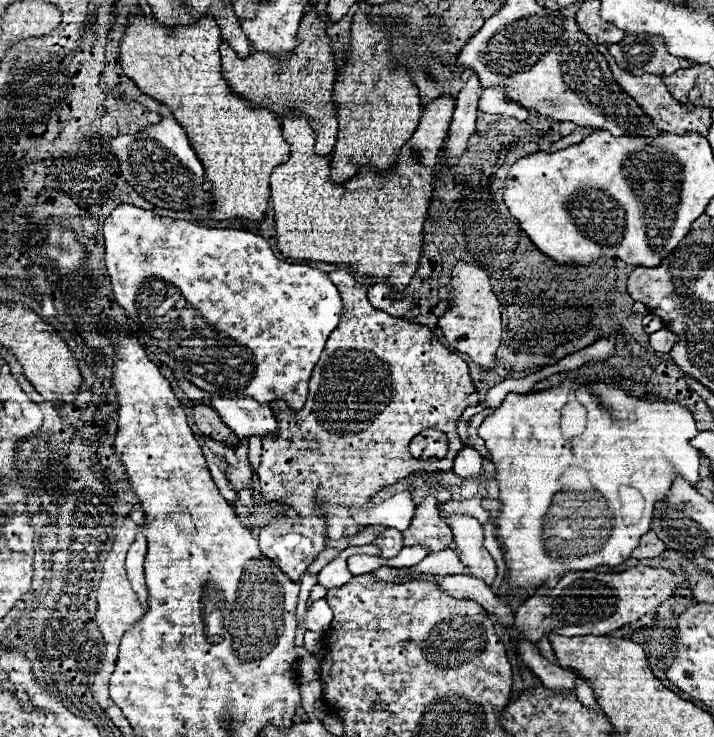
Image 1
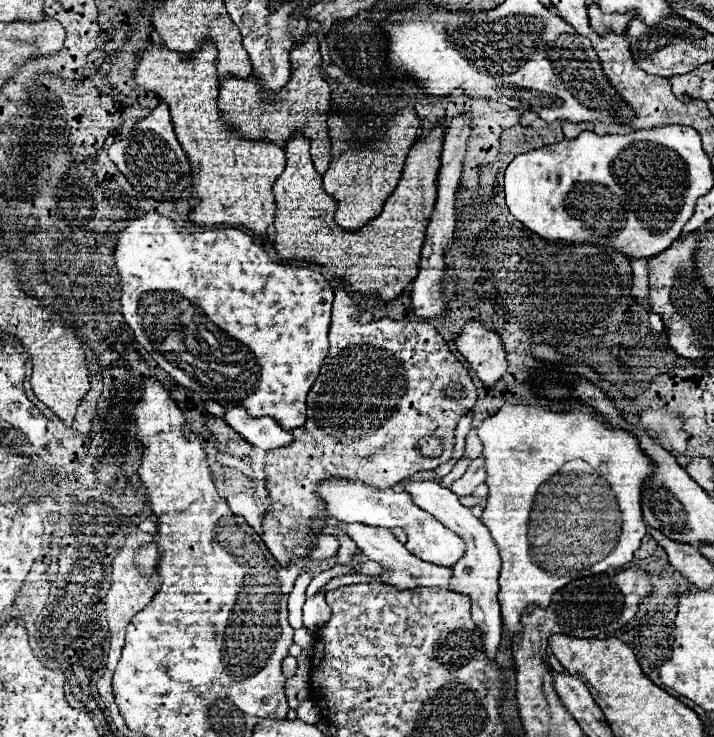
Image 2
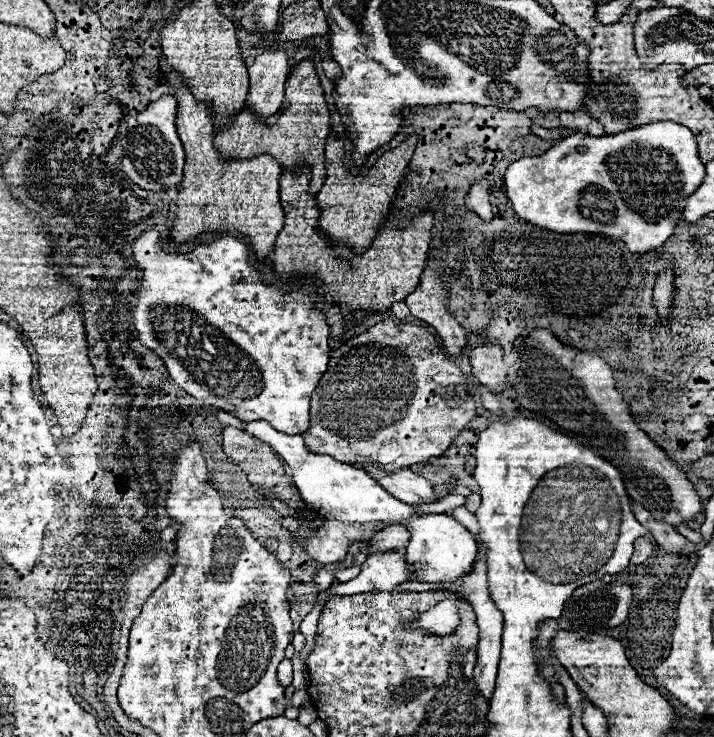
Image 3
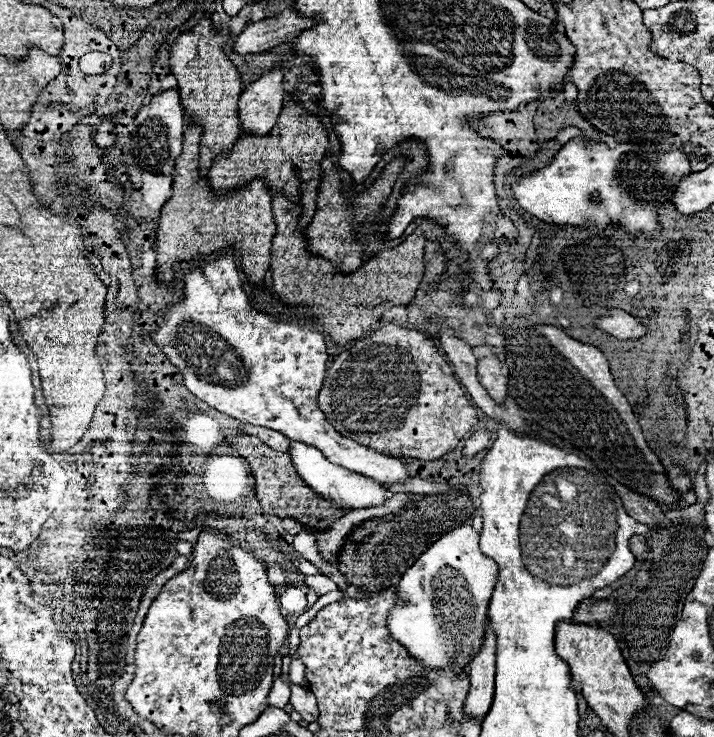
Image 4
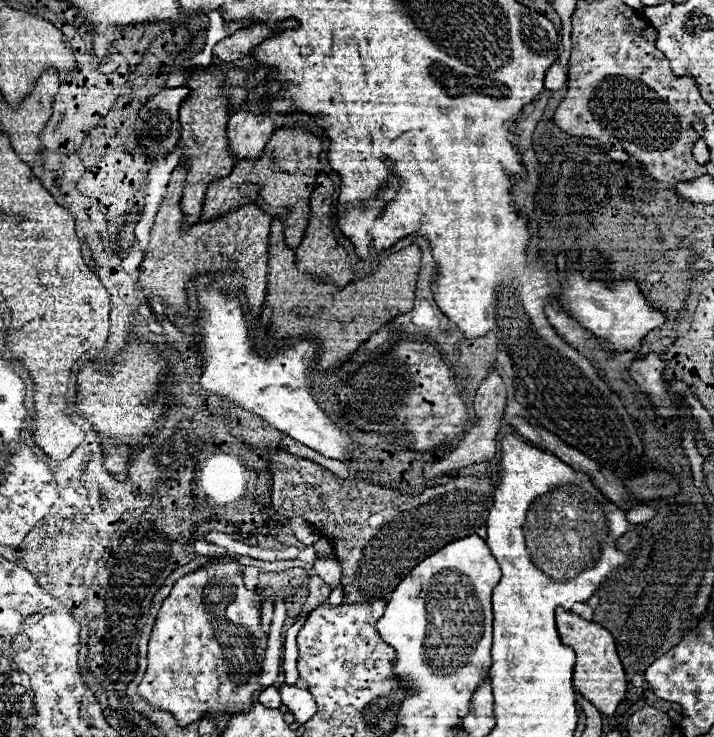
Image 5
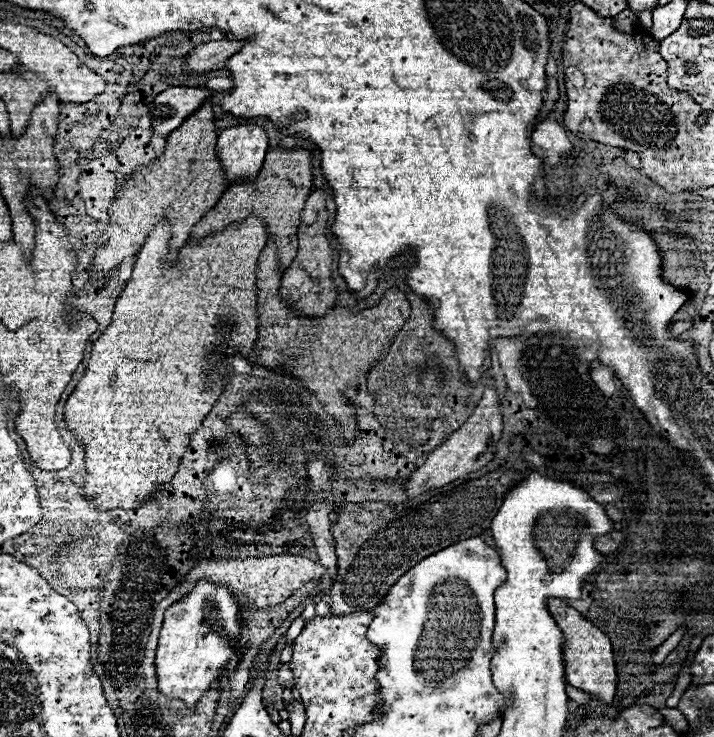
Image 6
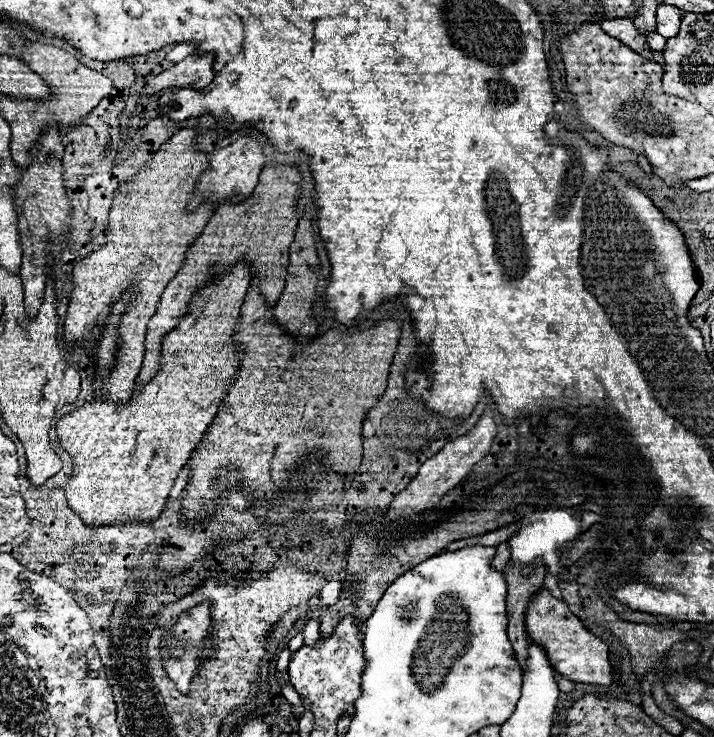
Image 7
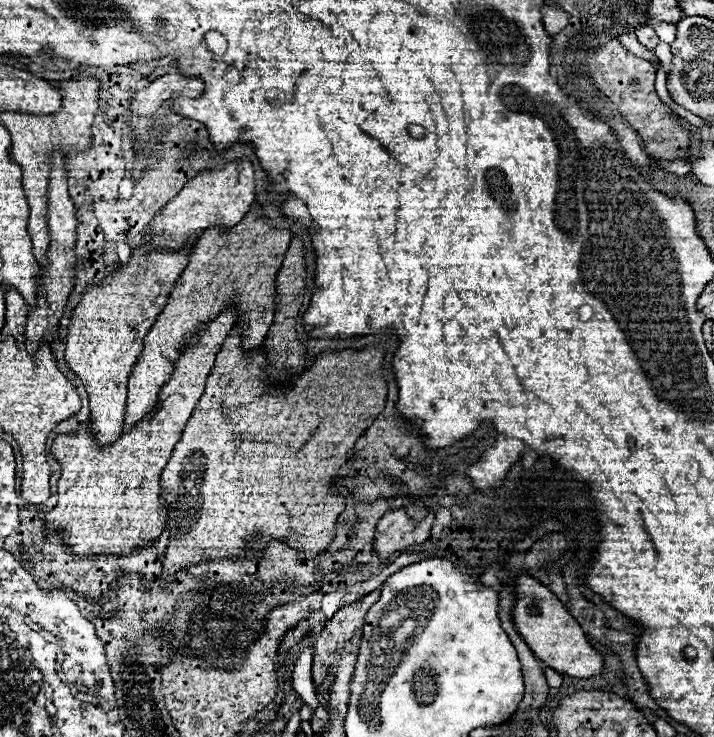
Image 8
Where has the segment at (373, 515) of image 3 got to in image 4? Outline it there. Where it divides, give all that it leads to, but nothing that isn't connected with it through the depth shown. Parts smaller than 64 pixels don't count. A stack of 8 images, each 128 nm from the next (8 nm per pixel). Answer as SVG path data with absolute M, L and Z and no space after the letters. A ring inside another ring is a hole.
M290 442L288 454L292 456L292 462L294 462L298 474L308 482L308 486L314 492L320 492L320 496L324 496L326 500L332 500L334 504L338 504L340 508L370 508L370 506L380 506L388 500L388 490L384 490L370 478L350 474L346 468L328 462L320 450L312 448L308 444Z

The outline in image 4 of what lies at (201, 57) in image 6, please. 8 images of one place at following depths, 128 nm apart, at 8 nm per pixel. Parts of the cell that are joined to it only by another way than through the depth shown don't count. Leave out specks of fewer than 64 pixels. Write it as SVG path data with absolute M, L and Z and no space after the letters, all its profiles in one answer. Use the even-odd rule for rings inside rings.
M286 8L280 14L248 24L248 28L244 28L238 34L236 42L232 44L232 52L236 54L264 52L282 42L294 40L302 30L308 30L310 26L316 26L316 20L302 18L294 12L294 8Z

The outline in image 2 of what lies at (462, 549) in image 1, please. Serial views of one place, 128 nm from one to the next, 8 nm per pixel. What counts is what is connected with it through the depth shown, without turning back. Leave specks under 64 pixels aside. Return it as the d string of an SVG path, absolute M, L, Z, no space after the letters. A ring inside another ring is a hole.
M406 480L404 490L412 496L414 504L418 504L426 512L432 512L432 516L436 516L444 526L452 528L458 536L464 538L466 554L458 560L458 564L452 570L450 588L454 592L470 596L470 600L472 600L472 618L474 618L476 626L482 632L484 652L488 654L490 660L494 660L496 652L498 652L498 646L500 646L500 638L502 638L502 616L500 616L500 606L498 606L498 596L496 596L498 594L500 556L498 556L498 548L496 548L488 528L472 514L470 508L466 508L458 502L458 496L454 492L450 492L448 488L442 488L440 484L436 484L432 480L424 480L424 482Z

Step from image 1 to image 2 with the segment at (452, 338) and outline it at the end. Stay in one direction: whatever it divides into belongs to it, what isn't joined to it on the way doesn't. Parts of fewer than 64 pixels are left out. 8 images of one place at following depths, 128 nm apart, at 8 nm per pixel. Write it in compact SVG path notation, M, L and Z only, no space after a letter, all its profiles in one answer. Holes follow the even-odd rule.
M470 320L458 334L456 348L486 386L494 386L506 374L504 344L494 330L486 330L482 324Z

